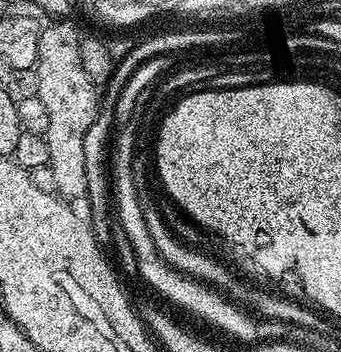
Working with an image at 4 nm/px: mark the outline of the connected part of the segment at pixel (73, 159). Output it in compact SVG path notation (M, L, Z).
M52 22L54 24L41 27L40 30L40 57L36 60L36 96L42 102L42 106L46 106L46 114L50 117L50 126L47 130L44 131L44 141L46 142L46 146L50 150L50 158L48 159L48 167L47 171L49 173L52 172L52 184L51 187L55 189L57 193L61 197L64 198L72 198L68 196L79 196L83 197L87 190L87 182L86 182L86 161L85 161L85 151L83 149L85 145L85 137L86 132L95 122L95 118L100 113L100 105L101 105L101 93L98 91L98 85L92 81L90 78L90 74L86 74L86 66L82 66L82 50L80 49L80 42L82 39L82 32L79 32L78 29L75 28L74 25L68 24L72 22Z

